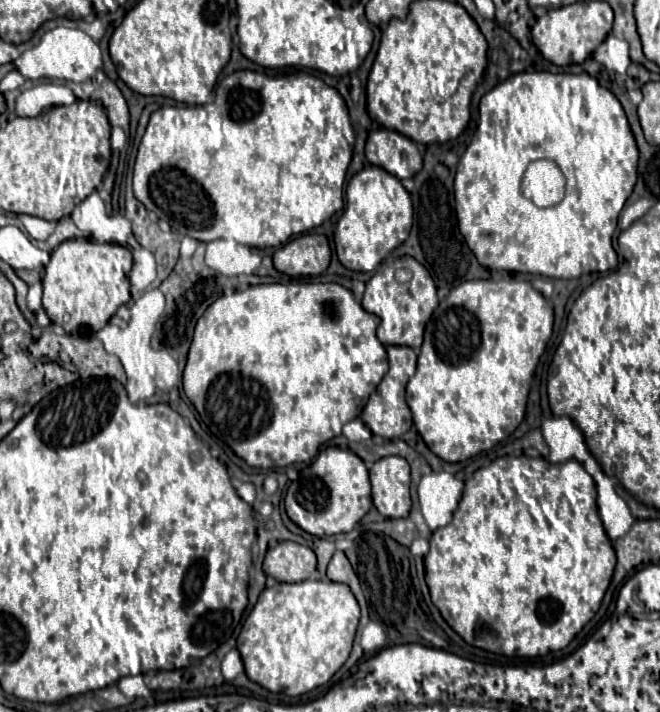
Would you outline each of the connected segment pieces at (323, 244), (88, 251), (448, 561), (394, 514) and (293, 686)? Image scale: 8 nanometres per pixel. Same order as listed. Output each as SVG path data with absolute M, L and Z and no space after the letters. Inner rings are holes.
M303 234L275 250L273 264L289 276L317 276L331 262L329 240L321 234Z
M65 240L53 252L43 276L43 308L49 320L67 334L91 336L99 332L121 304L131 300L129 278L131 252L119 244L95 244L91 240Z
M526 455L505 456L491 462L485 468L479 468L473 478L465 482L463 488L463 498L459 502L459 508L453 514L453 520L437 528L431 536L431 548L429 554L425 556L425 580L431 592L433 604L439 608L441 616L445 622L471 646L477 646L481 650L493 652L493 654L503 654L503 656L543 656L547 652L555 652L565 648L575 634L595 616L599 610L599 604L603 600L603 594L611 582L613 568L615 568L615 550L609 544L609 538L603 530L603 524L597 514L597 490L593 478L585 472L581 464L575 460L563 462L563 464L551 464L543 457L530 458ZM509 462L519 462L519 482L515 482L515 470L513 464Z
M385 456L369 470L373 504L385 518L407 518L409 498L409 464L401 456Z
M303 580L265 588L243 622L237 650L249 680L287 696L305 694L325 682L345 664L359 624L359 604L349 586L329 580Z

